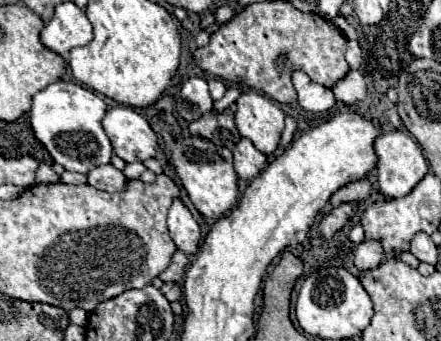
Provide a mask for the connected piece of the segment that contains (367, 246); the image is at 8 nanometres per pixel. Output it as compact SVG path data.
M370 239L370 241L364 241L354 247L354 265L362 271L376 269L384 259L386 259L386 253L384 253L380 241Z

